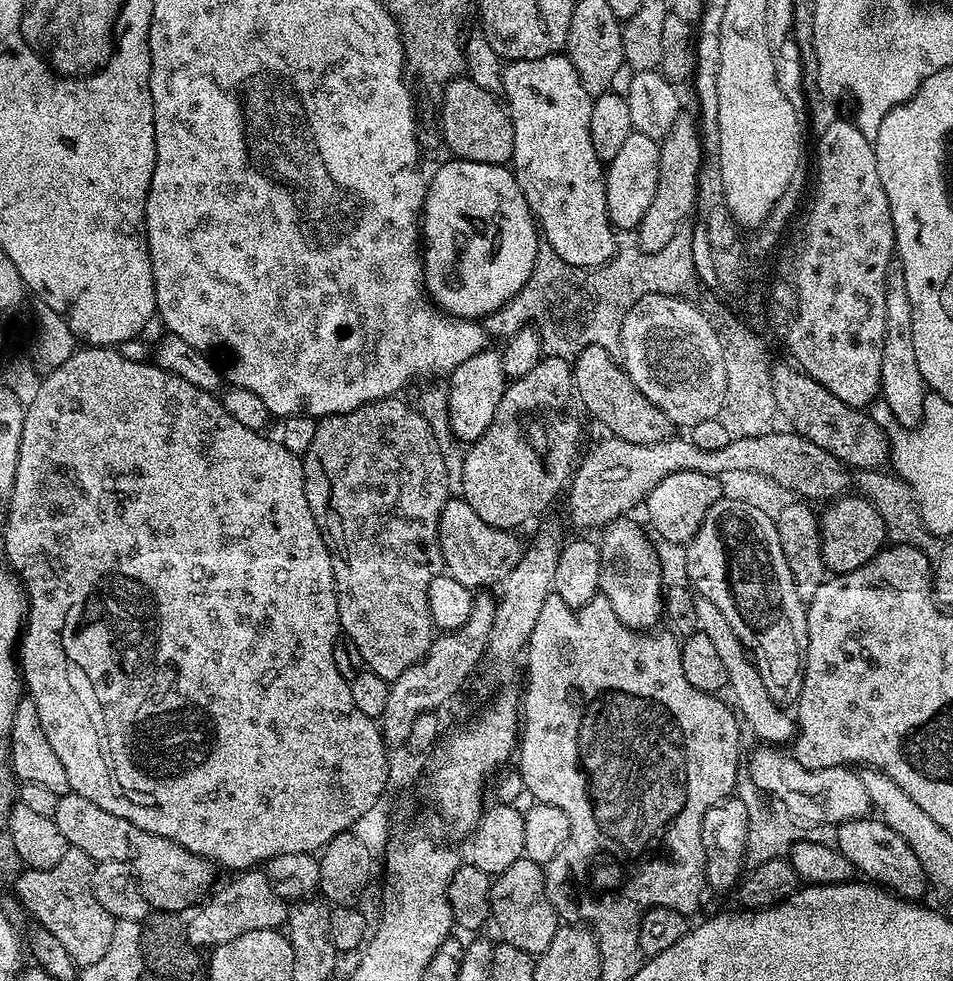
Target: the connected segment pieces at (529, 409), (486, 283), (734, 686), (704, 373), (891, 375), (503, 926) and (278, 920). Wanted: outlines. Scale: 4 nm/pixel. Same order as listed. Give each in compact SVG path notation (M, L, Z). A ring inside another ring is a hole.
M549 355L541 357L539 364L534 366L529 374L524 374L522 378L511 381L505 387L502 399L498 402L498 408L494 412L494 421L486 428L484 434L480 435L477 440L471 443L469 447L471 449L469 451L467 449L461 459L461 497L470 508L478 514L478 518L482 519L482 522L487 522L490 526L505 531L517 529L516 526L536 517L540 512L544 511L553 502L559 492L561 495L563 488L567 485L573 473L574 465L580 452L580 449L578 450L578 444L580 442L580 424L572 415L562 412L568 400L568 396L571 397L573 388L571 363L565 357Z
M448 158L427 181L422 213L424 286L432 303L449 316L479 321L512 300L526 286L541 243L538 225L511 167Z
M696 596L694 611L698 613L696 631L706 634L706 638L710 638L710 642L718 649L723 664L726 665L727 691L732 692L733 698L736 699L735 711L738 713L739 719L746 725L747 731L749 728L760 739L757 741L768 746L784 746L786 742L788 744L798 731L793 713L776 704L774 698L770 698L768 688L762 686L760 671L750 659L738 634L734 634L734 630L730 630L730 622L726 622L726 618L719 612L718 606L711 605L710 602L706 602L706 598L701 596Z
M648 292L625 314L620 331L619 359L624 373L670 418L673 425L690 430L698 422L714 420L717 404L724 394L724 363L721 363L720 345L712 328L692 310L679 295L668 292Z
M893 258L886 270L886 338L882 342L882 378L880 379L880 396L886 407L892 411L899 427L904 430L917 428L924 417L924 397L926 385L922 370L918 370L918 357L914 350L914 310L910 306L910 294L906 294L906 274L902 262Z
M519 860L510 866L510 870L500 873L492 880L490 890L490 902L492 903L491 915L494 924L500 927L503 943L510 946L518 946L518 950L526 950L532 957L537 957L550 946L556 929L561 927L558 910L546 894L546 882L544 881L544 868L529 860Z
M244 870L237 876L240 877L230 881L221 892L213 891L187 917L188 940L198 950L211 950L217 944L230 942L242 934L250 934L250 930L280 930L285 927L289 905L276 893L267 875L260 870Z

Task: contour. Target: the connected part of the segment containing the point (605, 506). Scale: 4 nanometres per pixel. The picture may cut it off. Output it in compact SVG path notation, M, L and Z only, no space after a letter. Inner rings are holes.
M768 430L757 436L744 436L740 439L734 438L729 444L722 446L722 450L698 450L698 446L694 446L691 438L684 438L684 440L673 438L663 440L662 442L654 442L653 444L635 444L634 442L626 442L625 440L619 440L616 436L609 435L607 438L604 438L608 440L598 441L588 453L583 453L582 459L579 461L574 475L567 485L568 520L576 528L603 529L612 520L627 517L632 512L630 510L635 504L643 505L648 499L650 490L662 478L682 470L694 470L695 472L718 477L725 474L731 468L734 470L761 472L762 474L768 472L769 474L766 476L776 476L780 480L780 485L788 484L789 487L794 489L797 497L803 498L808 502L813 502L812 500L831 502L849 491L850 472L843 461L836 458L834 454L822 450L814 442L808 441L798 433L791 430L783 431L771 432L771 430Z

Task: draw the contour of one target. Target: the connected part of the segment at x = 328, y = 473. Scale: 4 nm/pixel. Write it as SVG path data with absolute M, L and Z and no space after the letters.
M399 395L388 396L384 400L375 400L369 404L358 406L358 410L350 410L346 414L319 417L314 430L314 439L310 442L310 450L306 450L302 457L306 502L310 502L310 510L318 522L328 552L332 555L338 618L340 619L339 631L347 639L352 640L354 646L358 646L358 654L362 654L365 669L378 674L378 678L389 682L396 680L398 674L410 670L410 666L418 663L432 645L434 625L430 614L428 591L430 590L430 582L434 582L434 578L441 575L444 566L440 549L440 515L446 502L450 499L447 490L445 463L442 462L441 451L438 450L438 445L434 442L433 431L429 423L420 413L419 407L412 405L411 408L406 401L400 399L404 398Z

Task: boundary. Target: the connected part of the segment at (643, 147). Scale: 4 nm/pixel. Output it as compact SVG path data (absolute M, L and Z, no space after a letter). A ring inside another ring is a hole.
M632 131L630 138L618 149L612 160L607 161L604 174L606 186L606 210L613 229L639 229L646 209L654 202L654 190L658 190L658 158L660 145L654 138Z

